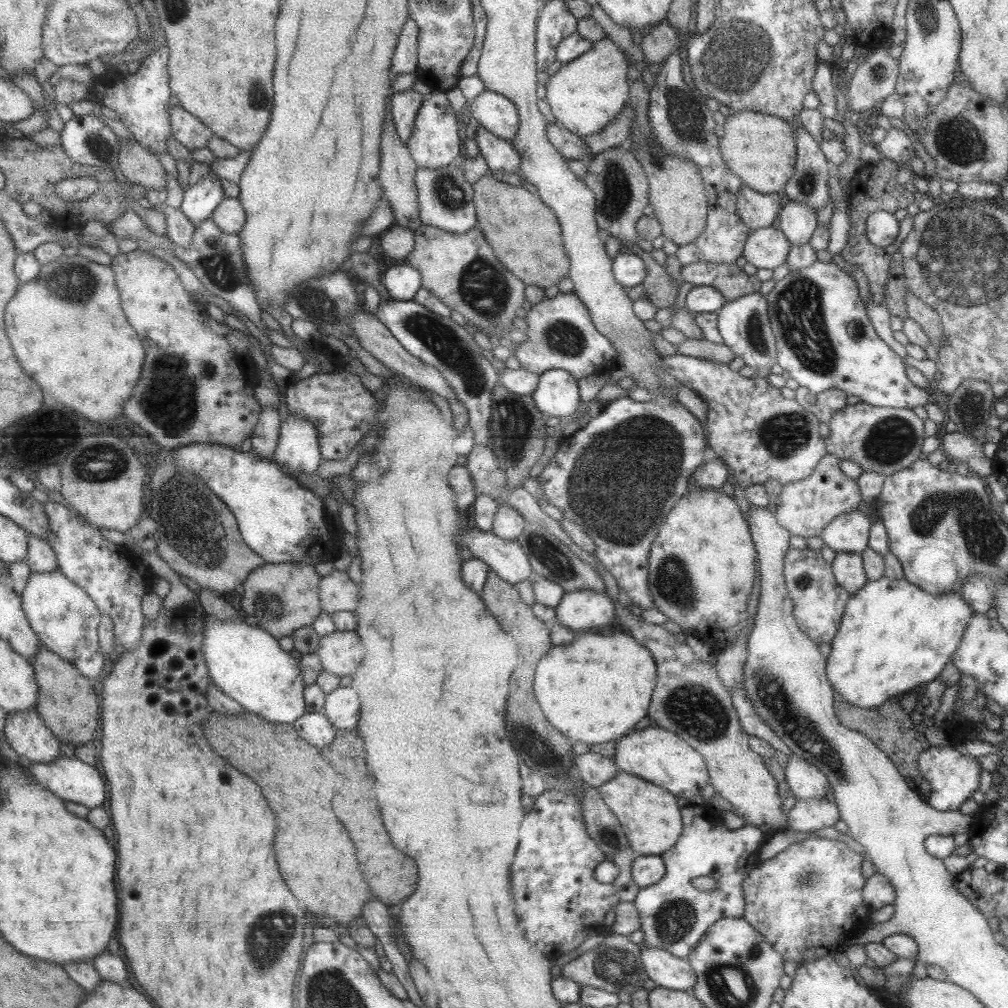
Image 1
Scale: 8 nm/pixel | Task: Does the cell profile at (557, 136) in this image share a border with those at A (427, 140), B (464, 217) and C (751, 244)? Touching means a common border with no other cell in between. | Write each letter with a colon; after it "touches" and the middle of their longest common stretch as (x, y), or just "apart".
A: apart
B: apart
C: apart

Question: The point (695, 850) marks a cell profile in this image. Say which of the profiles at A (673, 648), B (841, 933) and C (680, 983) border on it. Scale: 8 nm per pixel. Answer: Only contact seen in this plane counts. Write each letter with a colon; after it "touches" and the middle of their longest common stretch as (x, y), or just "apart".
A: touches (758, 829)
B: touches (741, 888)
C: touches (663, 949)

